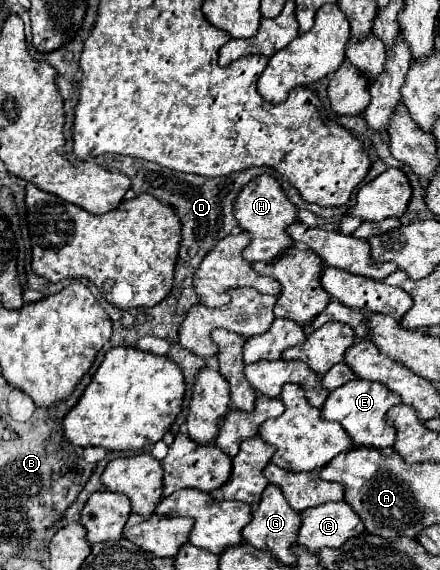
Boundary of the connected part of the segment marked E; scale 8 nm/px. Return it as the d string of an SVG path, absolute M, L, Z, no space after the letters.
M354 379L350 383L344 383L342 387L336 387L330 391L328 399L320 407L320 415L326 421L338 421L350 435L352 443L356 447L374 447L374 449L384 449L392 447L396 439L396 431L392 425L386 423L386 411L400 403L400 397L392 393L386 385L378 381L366 381L366 379Z

